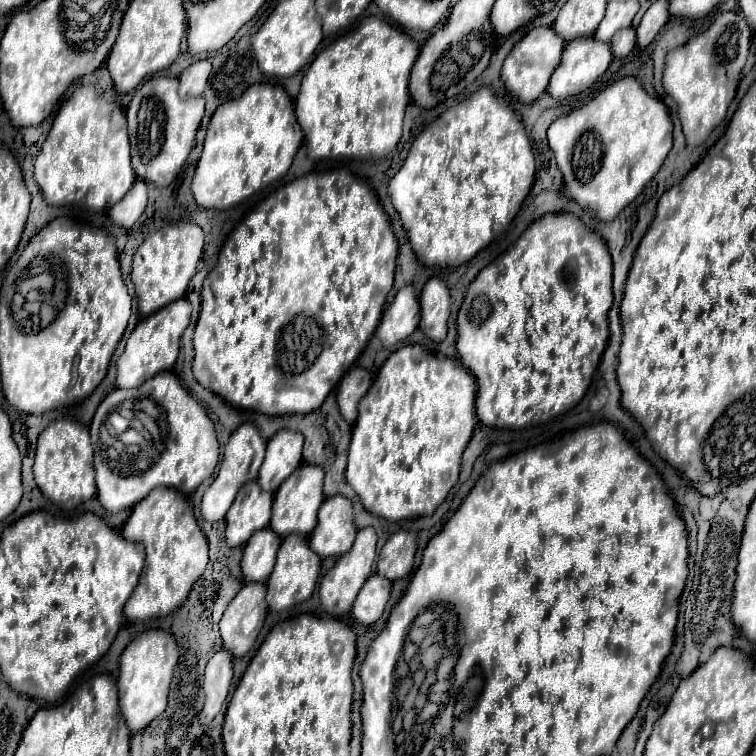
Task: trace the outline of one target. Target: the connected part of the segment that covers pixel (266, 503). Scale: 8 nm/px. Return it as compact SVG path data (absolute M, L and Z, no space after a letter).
M247 482L225 516L227 544L243 546L257 530L267 528L271 520L271 504L271 492L263 492L257 482Z

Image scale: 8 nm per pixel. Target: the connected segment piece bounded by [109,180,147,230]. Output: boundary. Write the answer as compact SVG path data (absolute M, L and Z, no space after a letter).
M135 180L127 196L119 200L115 206L111 206L109 218L113 220L113 224L129 230L141 218L145 206L147 206L147 184L145 180Z

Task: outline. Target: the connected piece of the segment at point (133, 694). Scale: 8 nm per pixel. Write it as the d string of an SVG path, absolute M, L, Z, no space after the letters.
M147 630L139 634L121 654L121 668L119 668L119 706L121 714L135 734L149 726L167 706L167 694L173 678L173 668L179 660L179 648L171 632L165 630Z

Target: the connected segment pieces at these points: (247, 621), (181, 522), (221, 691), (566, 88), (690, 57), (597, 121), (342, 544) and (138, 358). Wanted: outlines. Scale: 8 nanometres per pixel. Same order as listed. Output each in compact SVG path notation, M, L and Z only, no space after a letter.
M263 582L245 584L225 610L221 636L223 648L227 648L233 658L243 658L253 648L267 616L265 594L267 588Z
M155 488L155 492L133 508L121 534L125 540L143 544L147 554L139 584L123 608L125 620L145 622L169 616L183 604L183 600L187 600L195 580L205 572L209 560L207 538L193 516L191 502L173 488Z
M219 650L207 662L207 668L205 668L205 682L203 682L205 704L199 712L201 724L211 724L211 720L219 714L229 694L231 678L233 678L233 658L227 650Z
M595 38L571 40L563 50L561 64L549 80L547 94L555 100L563 100L587 90L603 76L611 60L611 46L607 42Z
M741 12L721 14L707 32L693 36L687 44L673 48L665 56L663 88L677 102L677 114L683 124L689 150L703 144L723 122L731 100L735 98L739 76L745 66L751 44L751 28Z
M623 78L599 92L591 102L573 110L567 116L557 118L549 130L549 146L555 154L557 166L563 174L563 182L571 182L571 198L583 208L591 210L597 220L613 220L625 206L629 206L645 184L657 174L665 156L673 146L673 122L661 100L649 96L641 82L635 78Z
M331 496L319 508L319 520L315 530L309 536L311 550L321 558L343 556L351 550L351 544L357 536L353 522L351 500L345 496Z
M179 298L155 314L143 318L137 328L131 332L125 352L117 360L117 388L139 388L145 380L155 376L157 372L171 370L179 356L179 338L189 326L191 304L185 298Z

